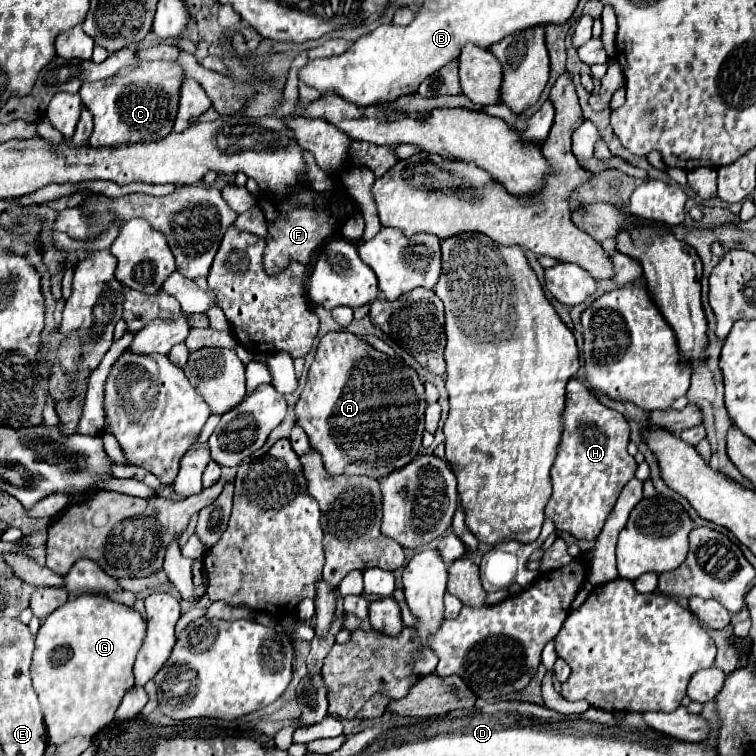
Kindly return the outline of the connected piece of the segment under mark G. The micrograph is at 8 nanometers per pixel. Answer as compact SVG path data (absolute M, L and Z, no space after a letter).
M91 593L69 599L43 619L35 641L31 677L45 715L47 737L55 747L73 737L93 737L113 721L123 695L133 687L133 663L143 647L145 631L145 621L135 609L129 609L107 597L95 597Z

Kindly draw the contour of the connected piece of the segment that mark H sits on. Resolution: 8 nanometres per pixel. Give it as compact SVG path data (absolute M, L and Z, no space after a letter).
M571 379L567 383L567 403L565 403L565 411L563 411L563 435L561 435L561 443L559 443L559 453L551 467L553 493L545 507L545 515L555 521L555 527L559 531L567 531L575 539L595 541L595 537L601 533L623 485L635 477L637 463L627 453L627 445L629 445L627 419L619 411L613 411L613 409L601 405L597 401L597 397L581 381Z

